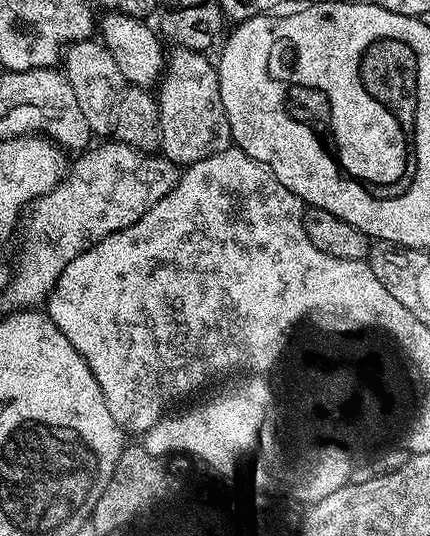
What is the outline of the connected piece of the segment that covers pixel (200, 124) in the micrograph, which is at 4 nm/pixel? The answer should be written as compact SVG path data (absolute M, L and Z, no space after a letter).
M173 49L167 55L164 73L158 83L160 104L160 150L165 158L181 168L193 166L206 156L214 156L233 145L230 120L226 120L226 108L222 108L222 92L218 84L216 66L207 53L199 50Z

